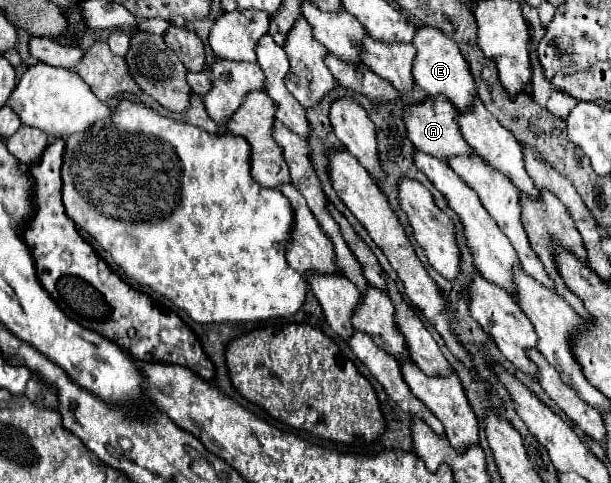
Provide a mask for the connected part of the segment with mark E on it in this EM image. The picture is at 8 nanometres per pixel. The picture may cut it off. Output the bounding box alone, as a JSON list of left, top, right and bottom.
[412,26,476,108]

